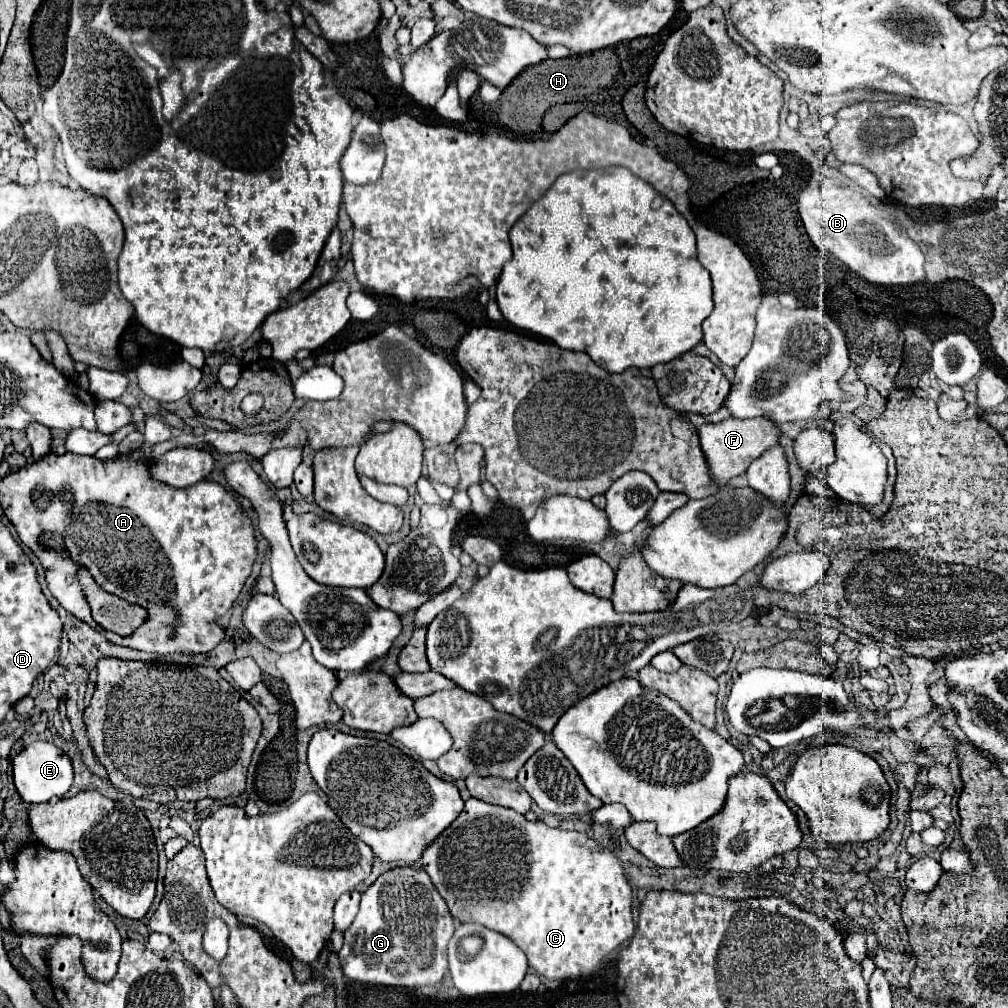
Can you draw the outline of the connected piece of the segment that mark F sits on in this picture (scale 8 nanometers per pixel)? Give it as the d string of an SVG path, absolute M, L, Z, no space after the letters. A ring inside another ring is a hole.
M759 416L759 418L727 418L717 424L703 424L699 428L699 438L701 438L701 448L705 452L705 458L709 462L709 470L715 482L727 484L731 478L743 474L753 460L757 460L763 452L769 448L777 446L779 442L779 428L775 426L773 420Z

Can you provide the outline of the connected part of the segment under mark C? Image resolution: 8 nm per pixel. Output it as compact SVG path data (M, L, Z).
M469 798L465 802L463 812L457 816L457 820L445 828L425 850L421 856L421 866L425 868L425 872L431 876L431 882L435 884L435 888L439 890L439 894L443 896L443 900L447 902L453 918L457 918L459 922L475 922L481 924L485 928L493 928L495 932L505 934L507 938L511 938L527 956L529 966L551 978L551 980L567 980L567 978L577 978L581 974L591 974L597 970L599 962L611 954L619 944L623 944L627 938L633 936L635 930L635 922L631 916L631 888L625 880L625 872L621 862L617 860L617 856L613 852L609 852L607 848L601 848L593 838L589 838L583 832L577 830L565 830L565 828L549 828L543 822L529 822L525 820L525 816L521 816L519 812L511 810L511 808L501 808L501 806L493 806L493 804L485 804L477 798Z

